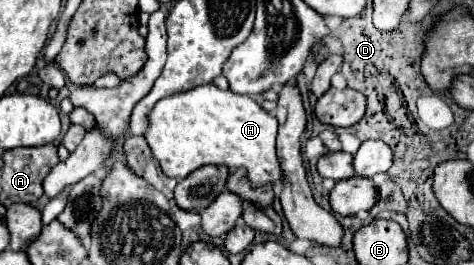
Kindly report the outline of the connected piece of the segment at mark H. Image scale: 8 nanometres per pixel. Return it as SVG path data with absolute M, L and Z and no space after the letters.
M214 83L192 91L160 99L148 115L150 129L144 133L152 155L168 177L184 179L204 165L226 165L246 169L254 187L282 181L282 169L276 155L276 117L268 115L252 97L222 91Z

